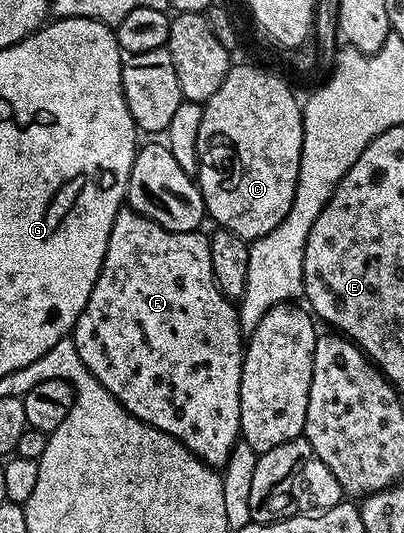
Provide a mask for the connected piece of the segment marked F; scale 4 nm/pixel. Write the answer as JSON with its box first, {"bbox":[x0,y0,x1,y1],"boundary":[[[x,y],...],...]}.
{"bbox":[73,209,245,469],"boundary":[[[121,209],[113,221],[113,229],[109,233],[109,245],[105,249],[103,264],[99,270],[97,281],[93,285],[93,293],[89,293],[89,301],[75,322],[73,338],[77,345],[77,353],[81,353],[81,361],[113,393],[113,397],[133,417],[151,427],[161,429],[161,433],[169,433],[177,441],[181,441],[202,463],[216,469],[223,466],[231,459],[231,450],[235,442],[240,442],[239,434],[239,390],[241,389],[241,373],[243,372],[243,352],[245,350],[245,336],[239,326],[239,312],[236,304],[221,293],[213,273],[213,261],[209,257],[210,238],[202,230],[189,233],[177,233],[157,225],[151,219],[138,215],[136,211]]]}

